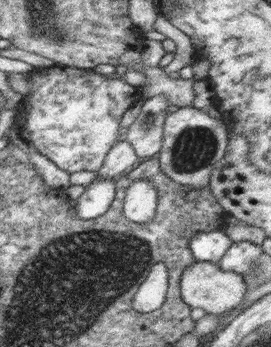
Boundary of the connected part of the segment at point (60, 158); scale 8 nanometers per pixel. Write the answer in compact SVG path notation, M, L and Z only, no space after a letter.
M56 64L51 68L34 70L26 74L28 80L28 95L17 112L19 126L27 131L31 144L36 150L47 156L58 168L70 175L79 170L100 170L104 164L108 151L118 142L118 136L123 132L120 125L124 113L130 109L142 95L140 88L130 86L121 76L102 76L94 70L78 69Z

